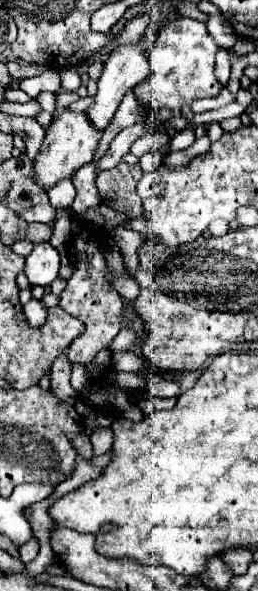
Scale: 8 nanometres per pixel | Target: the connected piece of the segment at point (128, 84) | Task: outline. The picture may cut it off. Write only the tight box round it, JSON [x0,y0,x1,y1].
[85,45,149,129]

